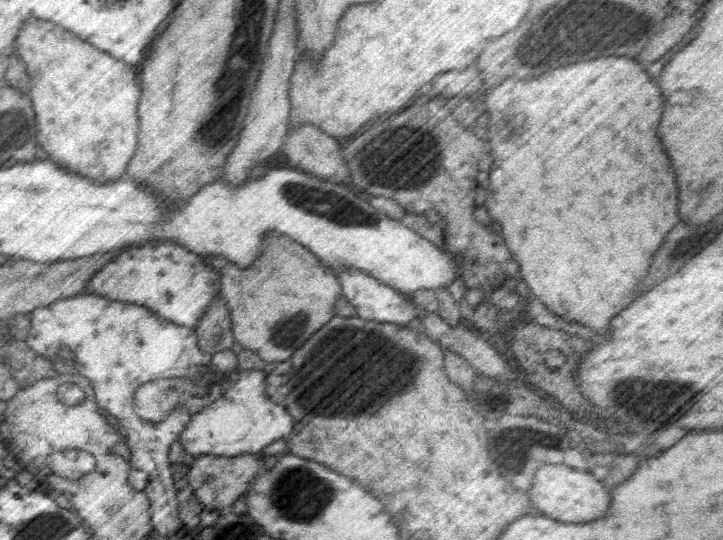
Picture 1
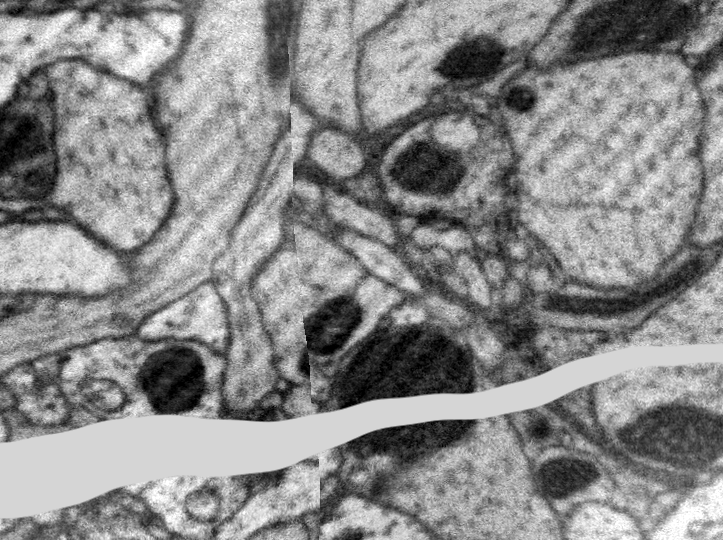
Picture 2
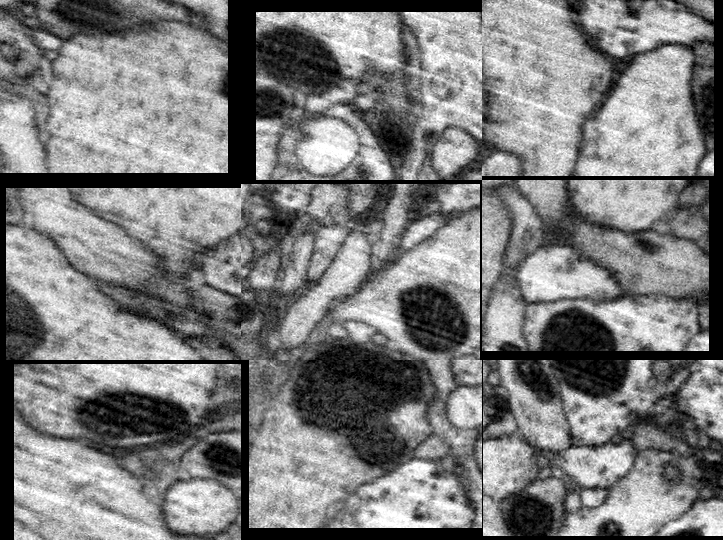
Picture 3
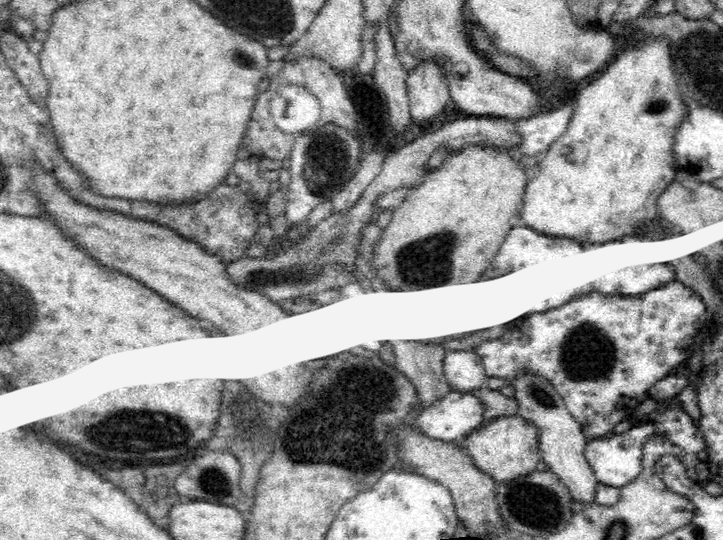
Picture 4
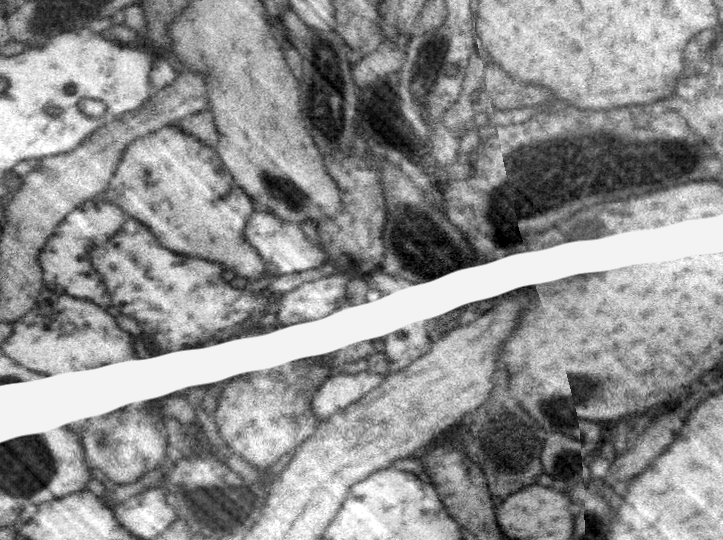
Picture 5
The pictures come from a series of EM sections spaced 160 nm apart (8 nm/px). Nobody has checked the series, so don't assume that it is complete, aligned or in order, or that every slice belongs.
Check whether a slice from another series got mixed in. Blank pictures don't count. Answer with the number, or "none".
none

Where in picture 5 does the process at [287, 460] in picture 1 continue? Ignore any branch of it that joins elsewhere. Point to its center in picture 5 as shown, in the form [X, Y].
[393, 535]

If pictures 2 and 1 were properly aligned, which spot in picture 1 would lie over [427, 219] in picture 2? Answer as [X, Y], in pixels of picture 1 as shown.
[395, 211]

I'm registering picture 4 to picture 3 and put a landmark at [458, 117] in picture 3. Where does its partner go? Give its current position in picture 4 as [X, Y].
[426, 81]

